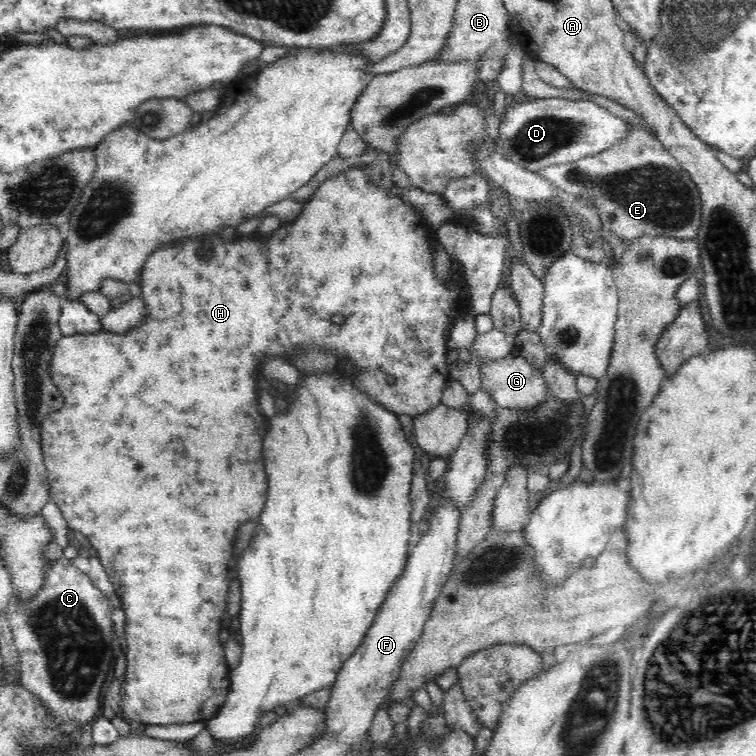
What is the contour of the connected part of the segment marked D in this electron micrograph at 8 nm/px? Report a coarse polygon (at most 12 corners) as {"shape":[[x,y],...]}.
{"shape":[[590,100],[509,106],[495,150],[525,170],[623,143],[626,120]]}

